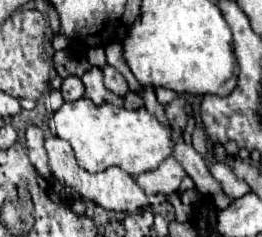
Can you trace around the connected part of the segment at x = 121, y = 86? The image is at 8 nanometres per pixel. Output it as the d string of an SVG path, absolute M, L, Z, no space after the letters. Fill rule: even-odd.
M104 66L102 72L104 72L104 86L106 86L110 92L114 92L114 94L118 94L118 96L124 96L124 94L128 92L128 82L124 80L124 76L122 76L116 68Z

